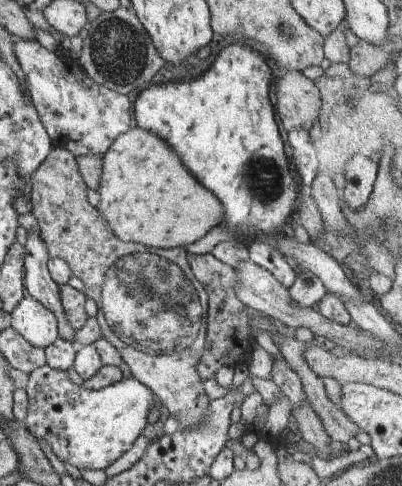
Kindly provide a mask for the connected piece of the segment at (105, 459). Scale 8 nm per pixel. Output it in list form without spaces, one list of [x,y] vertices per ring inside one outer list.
[[[47,364],[30,372],[25,390],[29,401],[25,427],[37,438],[47,440],[59,460],[66,460],[79,470],[105,470],[125,454],[148,425],[147,416],[156,397],[132,375],[107,387],[89,390],[73,383],[67,371]]]

